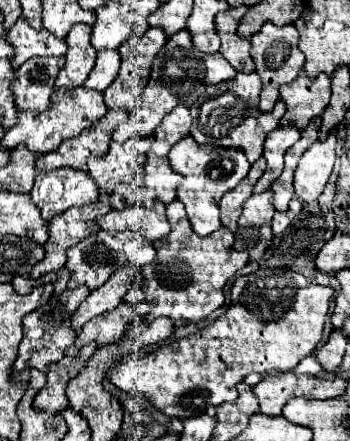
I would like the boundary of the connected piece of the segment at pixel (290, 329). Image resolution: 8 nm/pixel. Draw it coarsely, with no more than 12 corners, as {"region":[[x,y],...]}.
{"region":[[291,269],[235,281],[209,327],[109,381],[167,417],[235,401],[315,353],[333,293]]}

